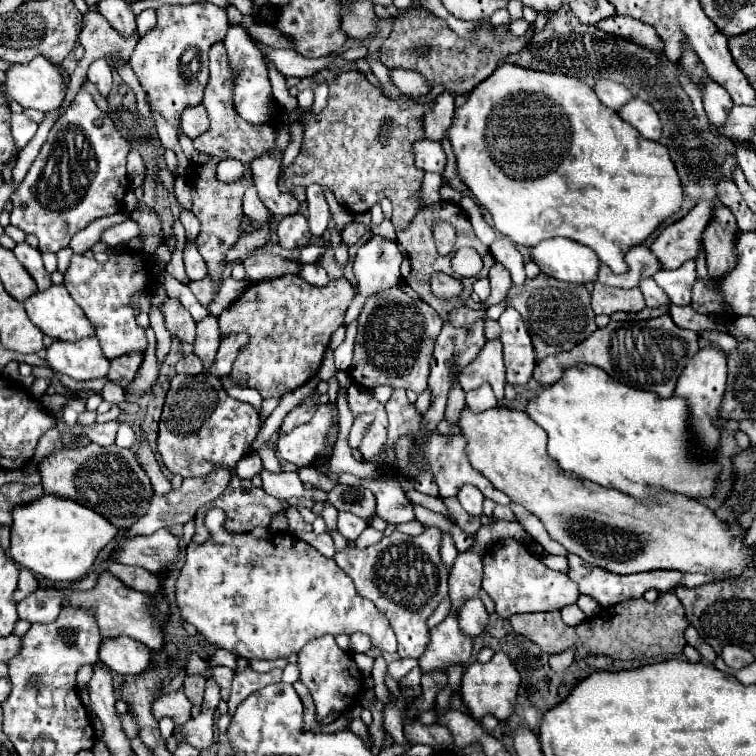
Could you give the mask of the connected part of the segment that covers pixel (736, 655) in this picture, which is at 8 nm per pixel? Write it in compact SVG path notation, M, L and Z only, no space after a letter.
M727 645L725 651L721 653L721 657L723 657L725 665L729 669L733 669L733 671L737 671L737 669L741 669L741 667L745 667L745 665L755 661L753 655L747 649L741 649L741 647L735 647L735 645Z

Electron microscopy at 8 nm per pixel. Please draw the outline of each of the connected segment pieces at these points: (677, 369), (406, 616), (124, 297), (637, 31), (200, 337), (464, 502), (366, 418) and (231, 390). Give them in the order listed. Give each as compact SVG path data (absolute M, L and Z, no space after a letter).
M669 315L655 317L649 321L609 321L607 327L595 329L583 343L571 351L549 355L535 365L533 379L541 385L553 385L559 381L563 367L575 363L587 363L601 367L613 379L643 391L653 391L659 397L671 397L675 383L687 365L687 361L699 351L699 335L673 323Z
M427 527L417 537L393 531L393 535L387 535L365 549L347 545L343 551L335 553L335 563L353 579L357 593L373 601L375 607L387 615L397 635L397 653L401 657L421 657L429 643L427 619L447 595L449 571L441 561L439 547L441 531L437 527Z
M129 251L119 253L117 257L97 263L85 255L73 255L71 263L65 271L65 287L73 295L75 303L83 309L87 319L91 321L95 335L101 343L101 349L107 359L127 355L131 351L145 351L147 339L143 327L135 323L135 311L129 303L129 297L133 293L147 293L149 291L149 281L153 283L153 275L149 279L149 269L147 261L135 253L135 257Z
M613 15L613 17L605 17L599 23L595 23L597 29L613 35L613 37L623 37L627 41L633 41L639 47L651 49L659 55L663 55L663 47L665 43L661 41L661 37L657 37L655 29L633 19L633 17L625 17L625 15Z
M205 317L197 323L197 337L195 337L195 355L203 361L203 367L213 363L213 357L219 349L219 327L215 317Z
M465 485L459 489L459 495L457 495L461 507L469 513L469 515L475 515L475 517L480 517L482 525L488 525L493 521L492 518L489 518L483 514L483 493L473 487L473 485Z
M361 415L355 419L353 427L351 427L351 433L349 433L349 445L353 445L355 449L359 449L359 443L361 443L361 435L365 431L365 427L373 421L373 415Z
M223 377L221 379L223 381L223 387L227 389L227 393L231 395L231 397L239 397L239 401L245 401L245 403L249 403L249 405L253 405L257 411L259 411L259 407L261 407L261 395L255 391L255 389L245 389L245 387L237 387L237 385L233 385L231 381L229 381L229 377Z

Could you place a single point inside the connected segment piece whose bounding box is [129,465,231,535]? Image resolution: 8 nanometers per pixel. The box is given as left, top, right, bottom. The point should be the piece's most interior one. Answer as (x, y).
(179, 505)

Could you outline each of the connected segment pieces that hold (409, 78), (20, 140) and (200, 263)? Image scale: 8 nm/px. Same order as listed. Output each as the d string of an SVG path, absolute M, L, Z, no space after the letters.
M397 69L391 71L391 79L393 83L409 97L419 97L419 95L427 95L429 93L429 87L427 87L427 81L421 77L421 75L415 75L415 73L401 73Z
M17 113L11 115L11 135L17 149L23 149L33 139L35 131L37 131L37 123L27 119L25 115L17 115Z
M187 241L183 259L185 259L185 269L187 269L187 275L189 275L191 281L197 281L197 279L207 277L207 265L205 265L201 253L197 251L197 245L195 243L189 243Z

